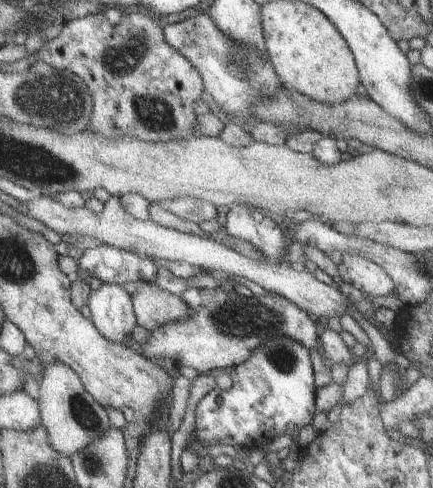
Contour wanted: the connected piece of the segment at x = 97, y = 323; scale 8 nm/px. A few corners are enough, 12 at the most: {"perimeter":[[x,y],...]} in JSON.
{"perimeter":[[118,284],[91,289],[85,305],[95,330],[126,346],[135,324]]}

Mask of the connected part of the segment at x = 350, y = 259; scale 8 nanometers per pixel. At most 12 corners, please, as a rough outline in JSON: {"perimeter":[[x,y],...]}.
{"perimeter":[[356,254],[335,264],[342,282],[368,297],[394,290],[387,273]]}

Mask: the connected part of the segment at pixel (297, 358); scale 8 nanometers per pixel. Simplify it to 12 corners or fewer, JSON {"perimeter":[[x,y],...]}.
{"perimeter":[[272,336],[195,405],[205,447],[311,423],[309,351]]}

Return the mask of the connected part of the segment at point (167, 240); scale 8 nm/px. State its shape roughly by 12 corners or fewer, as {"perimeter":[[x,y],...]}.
{"perimeter":[[34,195],[24,212],[59,236],[85,234],[157,260],[251,280],[315,318],[355,304],[286,263],[269,266],[214,241]]}

